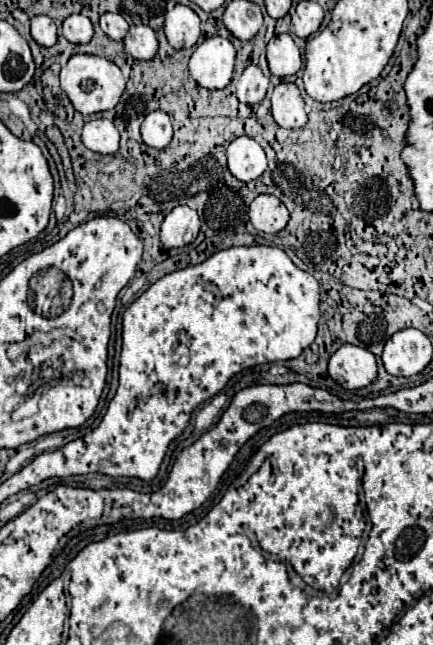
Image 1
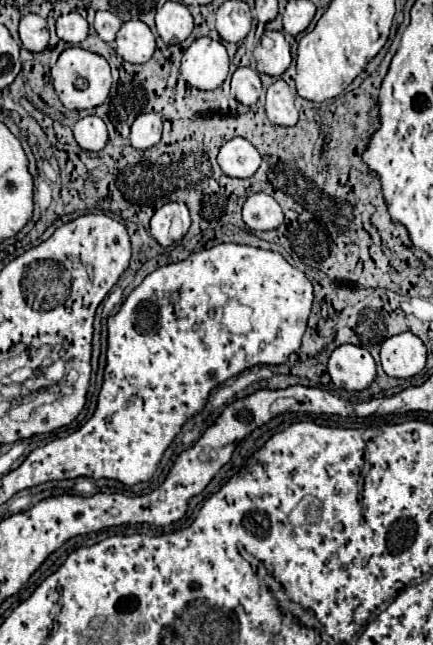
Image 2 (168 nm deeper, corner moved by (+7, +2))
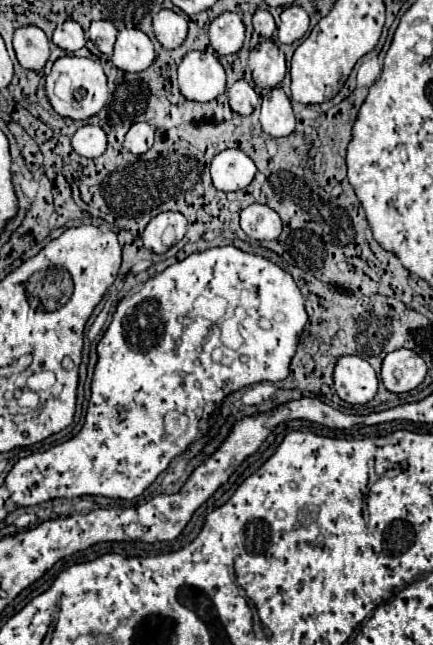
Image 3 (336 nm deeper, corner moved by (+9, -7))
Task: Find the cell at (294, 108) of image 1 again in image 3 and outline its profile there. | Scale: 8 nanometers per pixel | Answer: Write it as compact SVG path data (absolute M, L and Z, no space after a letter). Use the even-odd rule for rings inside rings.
M275 87L263 97L261 107L261 127L271 137L287 137L295 129L295 115L289 97L283 89Z

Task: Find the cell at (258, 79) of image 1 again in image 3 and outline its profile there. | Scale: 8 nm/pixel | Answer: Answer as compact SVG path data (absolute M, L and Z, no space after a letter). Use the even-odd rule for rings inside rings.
M237 81L229 87L227 91L229 95L229 105L235 113L239 115L251 115L257 103L257 93L253 91L253 87L245 81Z

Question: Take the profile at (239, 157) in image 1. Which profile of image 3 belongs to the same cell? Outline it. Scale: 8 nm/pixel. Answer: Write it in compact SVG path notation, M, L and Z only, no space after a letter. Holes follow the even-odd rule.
M225 149L211 161L211 181L219 191L245 189L255 177L255 163L239 149Z

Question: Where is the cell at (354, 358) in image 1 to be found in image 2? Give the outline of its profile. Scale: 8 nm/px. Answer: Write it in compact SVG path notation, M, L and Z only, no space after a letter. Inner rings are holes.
M343 344L333 350L327 372L339 388L365 390L375 378L375 362L365 348Z

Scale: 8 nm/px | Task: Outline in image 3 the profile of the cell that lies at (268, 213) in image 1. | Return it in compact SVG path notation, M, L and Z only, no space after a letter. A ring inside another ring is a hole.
M249 205L241 211L241 229L257 241L277 239L281 233L281 217L267 205Z

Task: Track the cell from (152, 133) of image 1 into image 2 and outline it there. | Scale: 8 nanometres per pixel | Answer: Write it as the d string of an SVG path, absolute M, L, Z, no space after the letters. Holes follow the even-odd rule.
M155 112L141 114L135 118L131 126L131 144L139 150L147 150L161 140L161 130L163 130L161 114Z

